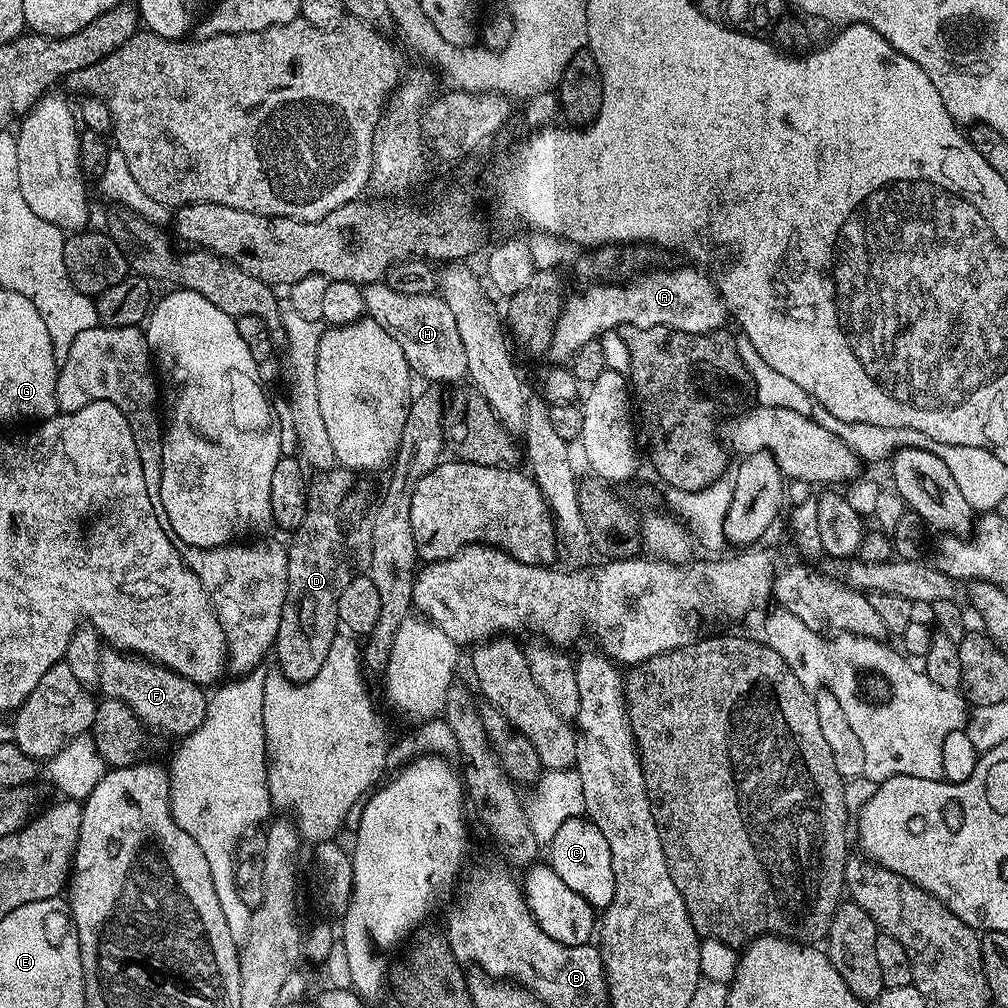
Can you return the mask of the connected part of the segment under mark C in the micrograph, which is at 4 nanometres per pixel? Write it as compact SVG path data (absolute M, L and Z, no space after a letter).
M587 818L567 820L558 826L558 834L554 834L550 845L552 860L550 866L593 909L603 910L610 906L614 898L614 866L610 846L606 838Z

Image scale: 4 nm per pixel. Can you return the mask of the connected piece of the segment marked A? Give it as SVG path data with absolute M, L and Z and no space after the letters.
M676 266L671 270L648 270L636 276L631 288L611 288L608 283L596 282L577 296L565 299L560 317L554 326L550 347L553 361L568 362L586 342L599 338L604 332L619 330L623 324L639 328L673 328L676 332L702 334L723 329L730 313L715 284L703 271L692 266Z

